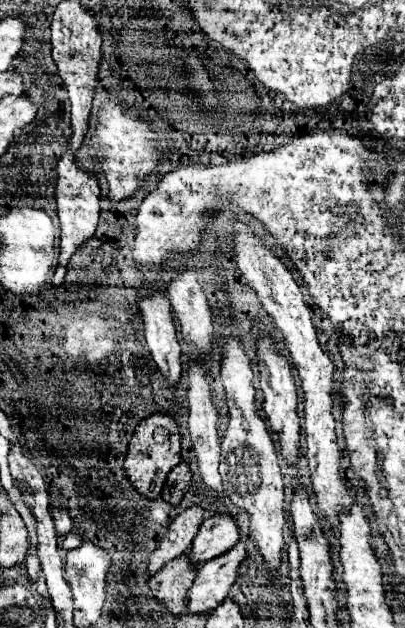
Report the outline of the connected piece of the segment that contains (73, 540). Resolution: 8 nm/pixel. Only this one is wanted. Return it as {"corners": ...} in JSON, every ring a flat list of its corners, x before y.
{"corners":[[71,531,65,539,59,539,59,549,63,549,63,551,77,549,79,545,81,545,81,537,79,537,75,531]]}

